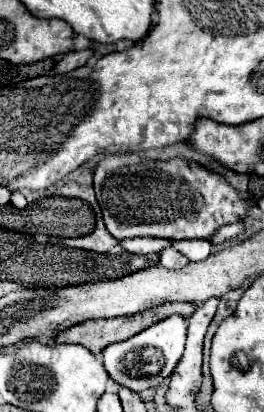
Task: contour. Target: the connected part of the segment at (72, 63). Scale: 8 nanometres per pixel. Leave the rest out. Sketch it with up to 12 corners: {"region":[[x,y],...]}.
{"region":[[94,50],[68,52],[56,62],[52,72],[70,72],[84,66]]}

